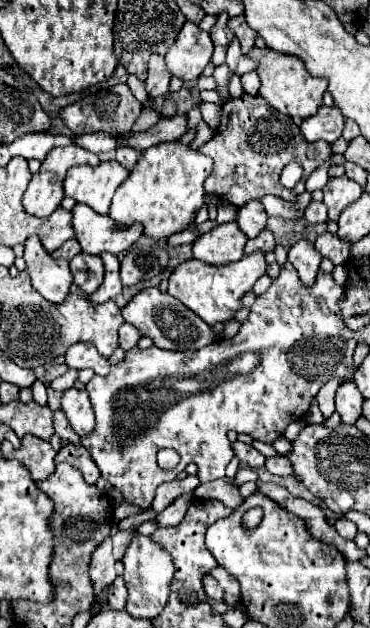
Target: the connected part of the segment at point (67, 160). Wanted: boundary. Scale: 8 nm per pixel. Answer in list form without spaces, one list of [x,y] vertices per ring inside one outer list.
[[[76,144],[64,146],[64,148],[52,148],[42,162],[40,170],[32,176],[24,196],[22,196],[22,206],[28,214],[46,218],[50,216],[62,202],[64,190],[62,190],[62,180],[66,172],[72,166],[78,164],[88,164],[88,166],[98,166],[100,158]]]

